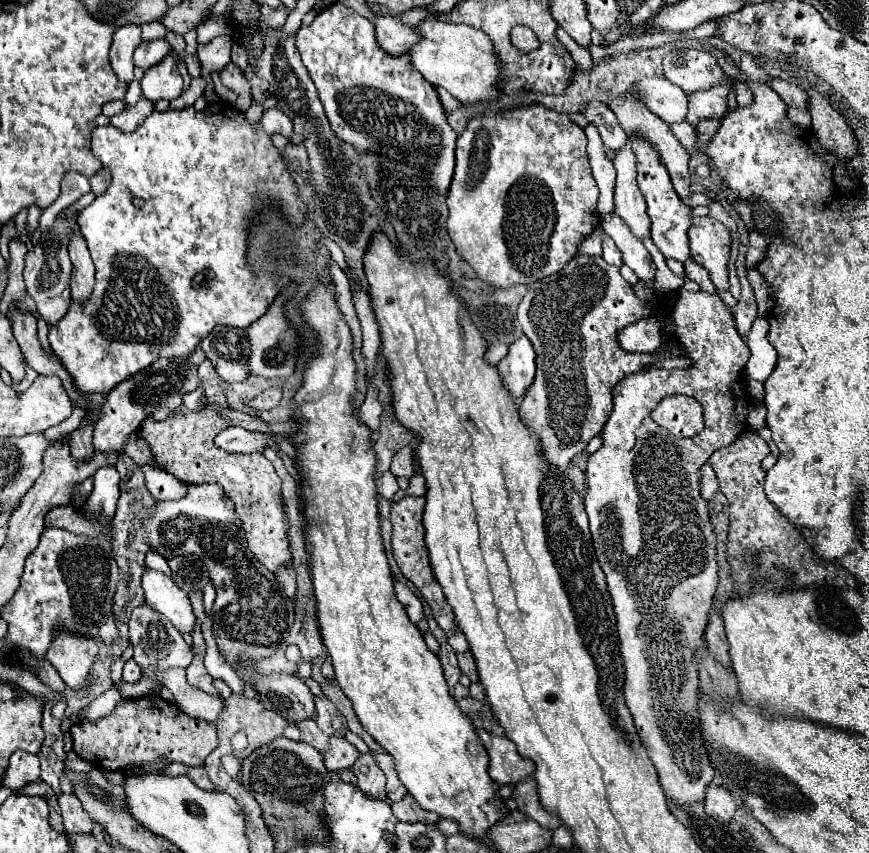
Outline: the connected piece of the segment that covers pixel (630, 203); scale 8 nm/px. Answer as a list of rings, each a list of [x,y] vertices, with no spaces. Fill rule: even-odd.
[[[632,138],[626,140],[626,144],[618,150],[614,158],[614,166],[618,170],[616,178],[616,194],[614,194],[614,204],[616,204],[616,214],[630,226],[630,230],[638,238],[648,236],[650,220],[646,214],[646,204],[644,196],[638,190],[636,184],[636,154],[632,152]]]

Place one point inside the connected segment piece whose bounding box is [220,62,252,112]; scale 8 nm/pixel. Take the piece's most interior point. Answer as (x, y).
(230, 76)

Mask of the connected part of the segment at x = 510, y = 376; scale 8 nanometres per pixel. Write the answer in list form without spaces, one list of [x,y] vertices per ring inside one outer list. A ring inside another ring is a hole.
[[[522,336],[520,340],[516,340],[508,354],[500,360],[498,364],[502,376],[504,376],[504,384],[506,388],[512,392],[514,398],[522,398],[526,388],[532,384],[534,380],[534,348],[530,344],[530,340],[526,336]]]

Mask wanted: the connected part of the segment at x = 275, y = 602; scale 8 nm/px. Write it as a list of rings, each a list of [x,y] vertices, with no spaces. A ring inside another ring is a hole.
[[[190,484],[184,498],[158,500],[152,516],[144,518],[142,528],[146,534],[148,546],[158,554],[162,554],[166,560],[176,558],[178,554],[184,554],[184,556],[196,554],[206,564],[210,580],[216,588],[216,618],[212,618],[214,638],[220,652],[226,656],[226,662],[234,664],[240,656],[262,660],[286,646],[286,636],[294,624],[294,606],[284,594],[284,588],[276,580],[276,576],[272,576],[268,568],[264,568],[256,560],[256,556],[252,556],[252,552],[248,550],[244,532],[240,524],[236,524],[236,512],[232,512],[232,502],[224,498],[224,492],[218,484],[200,484],[200,486]]]

